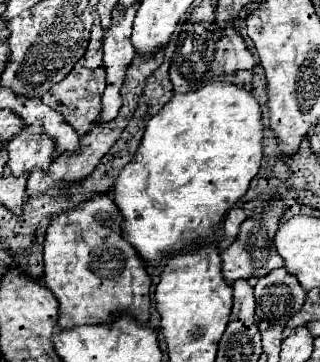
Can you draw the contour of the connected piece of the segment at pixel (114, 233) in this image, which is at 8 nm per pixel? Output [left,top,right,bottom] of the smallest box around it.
[43,192,151,328]

